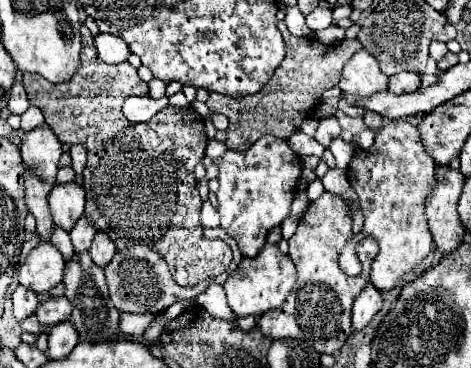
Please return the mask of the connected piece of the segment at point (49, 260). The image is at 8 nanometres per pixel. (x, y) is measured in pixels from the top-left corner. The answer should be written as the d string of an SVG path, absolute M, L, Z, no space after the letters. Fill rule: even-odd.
M42 241L36 249L30 251L24 265L20 267L18 277L22 287L28 287L40 295L56 287L62 281L62 273L64 273L64 257L52 243Z

